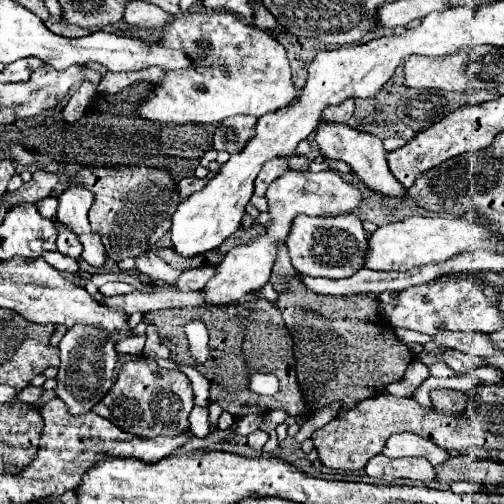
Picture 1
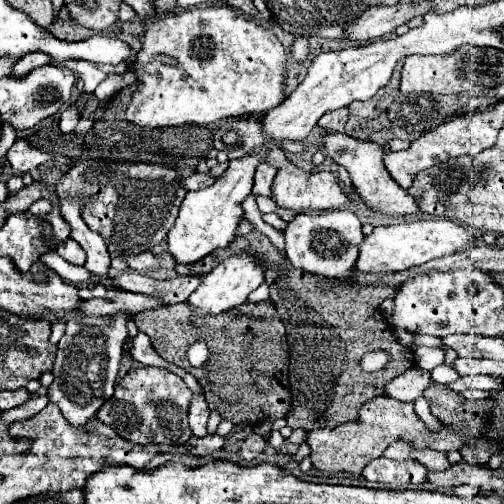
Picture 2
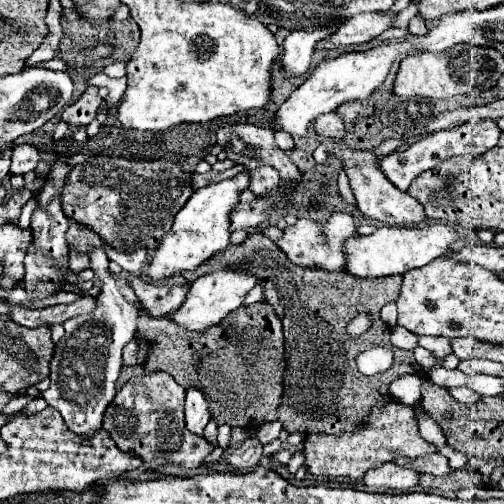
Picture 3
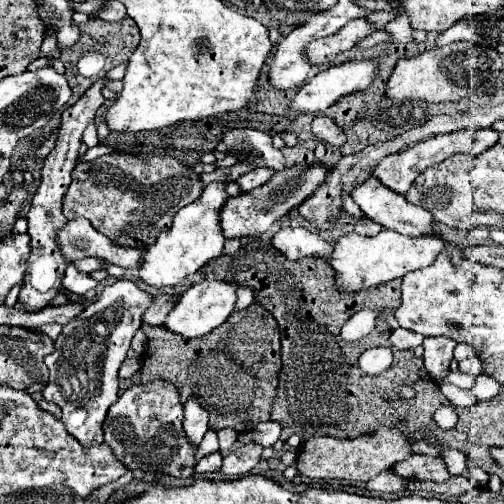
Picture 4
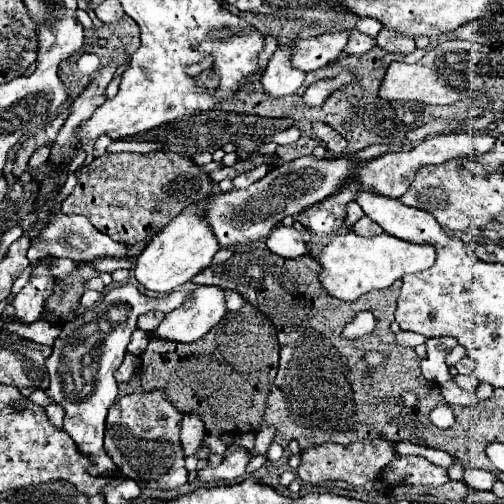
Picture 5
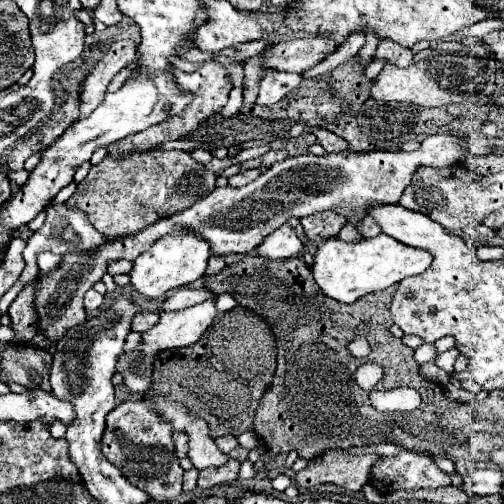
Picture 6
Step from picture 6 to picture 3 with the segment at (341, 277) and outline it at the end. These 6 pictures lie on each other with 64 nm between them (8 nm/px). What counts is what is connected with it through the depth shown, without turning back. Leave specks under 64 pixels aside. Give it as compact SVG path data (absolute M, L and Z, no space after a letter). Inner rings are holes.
M426 224L426 226L382 226L370 236L358 236L356 240L348 240L344 244L344 252L348 256L346 270L360 278L380 278L404 274L408 270L430 264L432 260L448 254L452 244L460 240L460 232L452 224Z

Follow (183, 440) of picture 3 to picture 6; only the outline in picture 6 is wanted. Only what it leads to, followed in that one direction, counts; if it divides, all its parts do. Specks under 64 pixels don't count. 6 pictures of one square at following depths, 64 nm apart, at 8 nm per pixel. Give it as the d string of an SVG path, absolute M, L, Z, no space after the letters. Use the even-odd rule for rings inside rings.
M142 398L136 402L126 400L120 406L116 406L106 418L102 452L140 490L144 490L156 500L172 500L182 492L184 470L180 468L174 440L172 440L174 428L164 418L160 418L158 412L152 410L154 408L152 404L154 402L150 398L148 400Z

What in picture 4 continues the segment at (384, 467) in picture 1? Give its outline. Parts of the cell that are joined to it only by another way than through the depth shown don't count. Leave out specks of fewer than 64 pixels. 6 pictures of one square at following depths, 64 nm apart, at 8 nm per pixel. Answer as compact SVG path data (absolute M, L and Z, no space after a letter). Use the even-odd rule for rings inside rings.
M388 468L388 470L380 472L378 476L370 478L370 480L366 482L366 488L368 488L368 490L376 490L376 492L400 494L400 492L404 492L404 488L408 486L408 482L410 482L408 478L396 474L392 468Z

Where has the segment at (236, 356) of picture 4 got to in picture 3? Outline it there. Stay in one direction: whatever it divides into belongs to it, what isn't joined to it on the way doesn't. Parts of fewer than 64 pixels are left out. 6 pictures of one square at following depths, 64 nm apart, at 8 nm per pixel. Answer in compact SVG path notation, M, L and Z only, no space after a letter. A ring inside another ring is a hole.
M262 302L262 324L246 324L242 328L230 324L230 318L226 318L216 326L190 332L176 324L170 316L152 316L148 310L142 310L138 314L138 334L150 344L150 358L144 368L146 372L168 370L186 388L200 388L208 400L210 414L218 420L218 424L256 428L264 422L276 420L282 400L282 376L286 368L282 322L272 306L268 308L268 304ZM242 328L262 330L258 334L260 340L248 340L248 334L244 334ZM246 348L252 348L248 356Z

